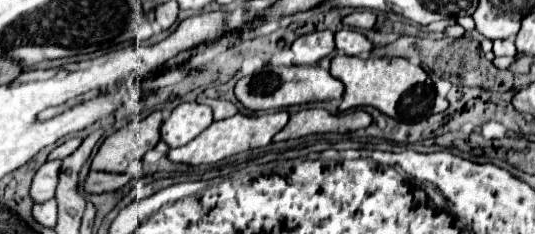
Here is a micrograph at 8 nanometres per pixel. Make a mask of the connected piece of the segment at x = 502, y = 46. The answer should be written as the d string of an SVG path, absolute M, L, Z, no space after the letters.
M495 40L493 52L495 52L495 56L515 56L517 48L515 48L513 40Z

